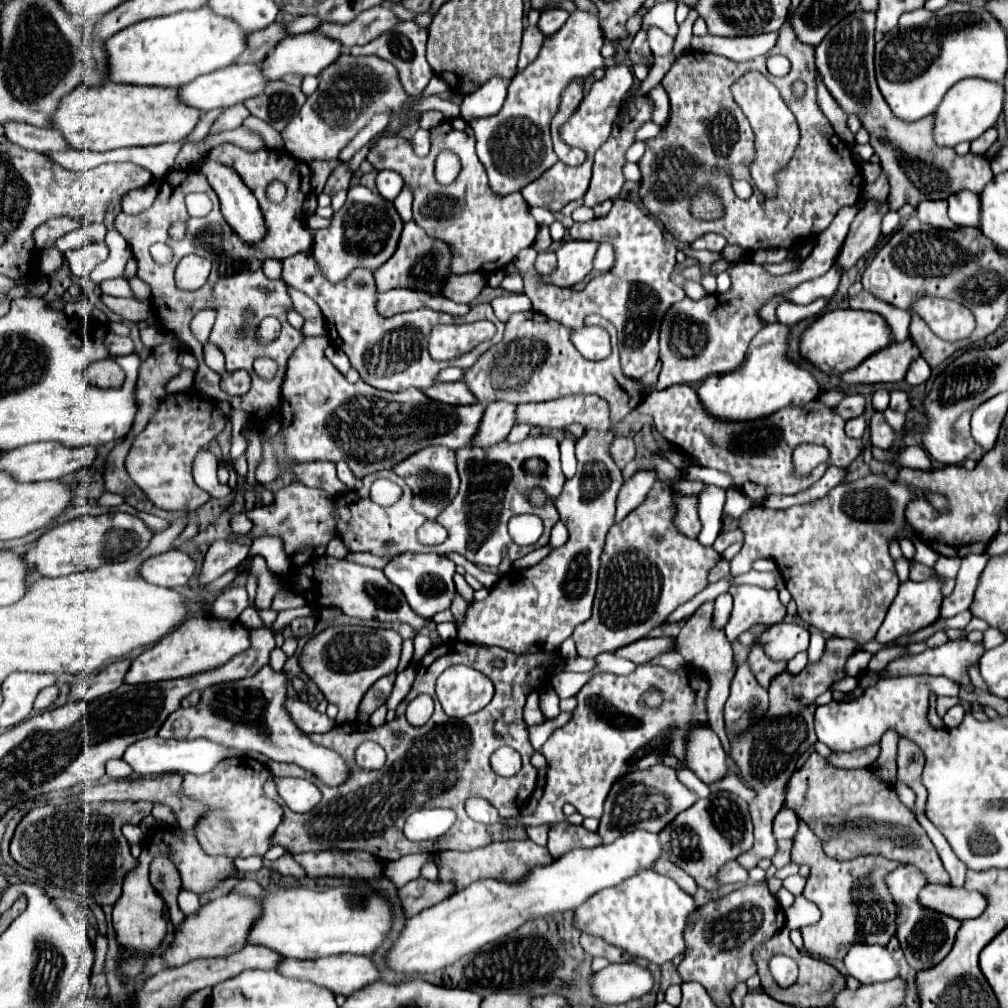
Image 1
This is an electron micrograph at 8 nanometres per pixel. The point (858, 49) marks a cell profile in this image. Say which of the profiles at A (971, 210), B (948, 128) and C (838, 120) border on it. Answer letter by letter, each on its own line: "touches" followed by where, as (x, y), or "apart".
A: touches (964, 189)
B: touches (933, 135)
C: touches (831, 94)

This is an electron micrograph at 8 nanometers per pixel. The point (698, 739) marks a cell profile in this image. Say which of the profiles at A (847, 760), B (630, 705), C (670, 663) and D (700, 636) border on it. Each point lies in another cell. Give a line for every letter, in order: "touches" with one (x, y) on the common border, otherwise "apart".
A: apart
B: touches (686, 741)
C: apart
D: touches (719, 739)

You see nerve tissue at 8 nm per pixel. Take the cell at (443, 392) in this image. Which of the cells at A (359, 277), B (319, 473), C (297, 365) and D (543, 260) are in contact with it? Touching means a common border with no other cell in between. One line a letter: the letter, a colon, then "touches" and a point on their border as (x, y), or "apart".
A: touches (430, 385)
B: apart
C: touches (446, 403)
D: apart

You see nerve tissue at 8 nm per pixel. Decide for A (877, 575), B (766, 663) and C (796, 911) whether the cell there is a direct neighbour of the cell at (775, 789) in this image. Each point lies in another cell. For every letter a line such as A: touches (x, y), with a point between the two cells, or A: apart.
A: touches (847, 638)
B: touches (774, 677)
C: apart

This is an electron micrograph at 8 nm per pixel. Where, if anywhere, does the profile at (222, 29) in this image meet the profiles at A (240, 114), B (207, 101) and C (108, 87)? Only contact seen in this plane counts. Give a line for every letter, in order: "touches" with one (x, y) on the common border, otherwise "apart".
A: apart
B: touches (207, 73)
C: touches (143, 84)

